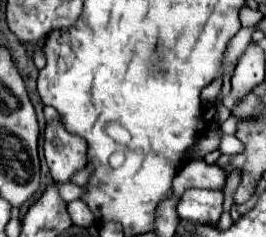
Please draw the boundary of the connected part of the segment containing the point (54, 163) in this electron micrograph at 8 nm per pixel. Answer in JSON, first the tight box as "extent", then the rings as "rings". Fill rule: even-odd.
{"extent":[43,121,87,183],"rings":[[[57,121],[47,123],[43,149],[51,177],[59,183],[69,183],[71,177],[87,165],[87,143],[81,137],[67,133]]]}

